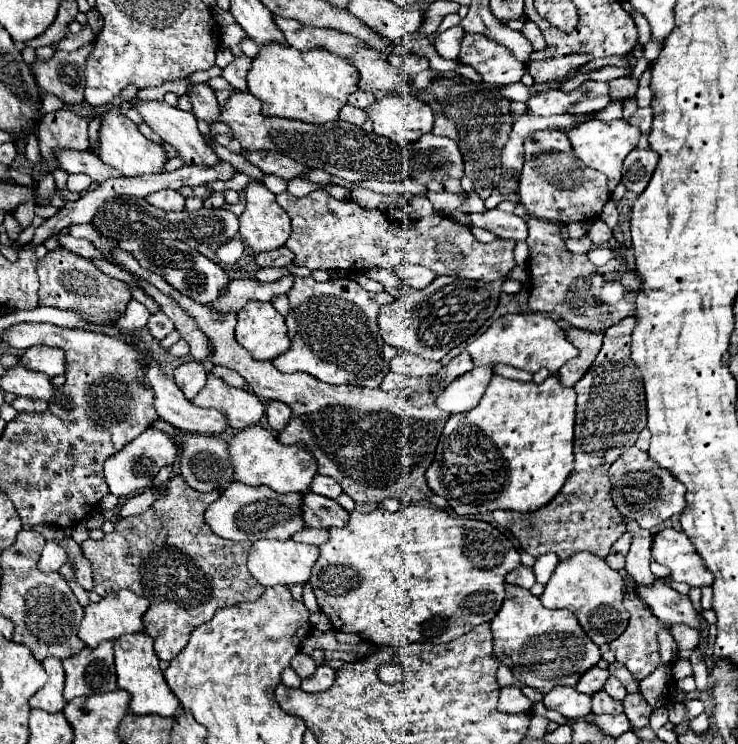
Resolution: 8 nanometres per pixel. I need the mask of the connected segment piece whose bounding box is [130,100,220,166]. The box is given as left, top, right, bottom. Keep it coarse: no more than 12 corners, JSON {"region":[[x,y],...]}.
{"region":[[130,102],[184,164],[220,164],[196,116]]}

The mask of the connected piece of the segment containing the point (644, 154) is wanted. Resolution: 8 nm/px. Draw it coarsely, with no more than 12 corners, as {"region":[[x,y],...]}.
{"region":[[632,150],[622,184],[642,194],[658,164],[652,150]]}

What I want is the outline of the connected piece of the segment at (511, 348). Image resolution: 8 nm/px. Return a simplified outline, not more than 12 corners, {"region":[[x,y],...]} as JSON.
{"region":[[506,314],[468,346],[474,366],[558,372],[576,346],[548,314]]}

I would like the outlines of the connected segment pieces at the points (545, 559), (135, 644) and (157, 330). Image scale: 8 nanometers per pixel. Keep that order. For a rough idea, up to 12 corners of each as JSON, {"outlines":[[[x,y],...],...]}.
{"outlines":[[[542,554],[533,565],[536,582],[548,584],[558,566],[556,554]],[[146,632],[114,640],[118,688],[134,714],[174,716],[154,640]],[[156,312],[148,320],[150,334],[162,340],[174,330],[164,312]]]}

